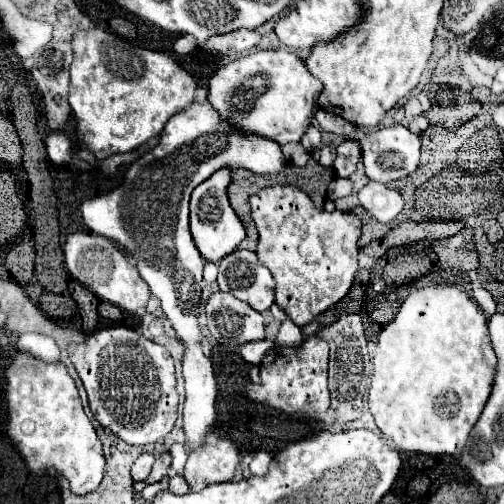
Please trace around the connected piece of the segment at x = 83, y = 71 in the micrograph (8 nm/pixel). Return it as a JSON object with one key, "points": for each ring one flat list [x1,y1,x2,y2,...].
{"points":[[106,30,76,32,72,48,74,48,74,62,70,66,72,74,70,108,76,120,78,142,82,142,86,150,94,154,98,160,140,148,150,138,162,132,170,116,174,116,190,102,194,102,194,92,196,92,194,78,164,52,144,50]]}

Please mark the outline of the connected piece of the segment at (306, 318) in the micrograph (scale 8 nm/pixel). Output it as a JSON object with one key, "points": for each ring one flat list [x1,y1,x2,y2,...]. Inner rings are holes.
{"points":[[268,186,258,194,250,196,250,204,252,220,256,222,260,234,256,254,260,264,264,264,276,280,276,304,286,312,286,316,294,324,304,326,312,322,318,314,340,302,350,290,354,274,358,270,358,238,362,234,362,222,350,212,318,210,308,198,308,194,296,186]]}

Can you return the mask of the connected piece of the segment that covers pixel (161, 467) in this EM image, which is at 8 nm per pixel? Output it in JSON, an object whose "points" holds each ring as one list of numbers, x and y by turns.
{"points":[[164,452,160,458,156,458,156,462,154,462,154,466,152,466,152,472,150,472,150,476,146,478,146,484,154,484,154,482,162,480,162,476,168,474,170,460,172,460,172,458,170,458,168,452]]}

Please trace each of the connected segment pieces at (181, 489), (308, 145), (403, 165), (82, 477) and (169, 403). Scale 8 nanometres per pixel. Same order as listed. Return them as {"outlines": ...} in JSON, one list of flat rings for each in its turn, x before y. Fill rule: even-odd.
{"outlines":[[[172,474,170,476,170,492,172,494,188,494,190,492,186,480,180,474]],[[310,126,304,136,302,136,302,146,308,150,308,152,314,152,316,148,320,148,320,130,316,126]],[[394,124,394,126,380,128,380,130,368,132,368,134,358,131,358,134,354,134,354,136,361,144,364,174,368,180,390,184,390,182,402,180,402,178,410,176,412,172,416,172,418,158,422,152,420,134,412,134,406,126]],[[18,352,4,374,4,400,8,420,6,432,22,452,32,474,56,468,68,478,70,490,80,496,98,488,104,476,106,458,92,422,82,410,76,384,62,362,46,364]],[[114,326,90,334,84,342,70,342,68,354,86,388,90,410,102,428,112,430,114,436,134,446,158,442,172,430,178,394,174,360,164,346,144,338,136,330]]]}

